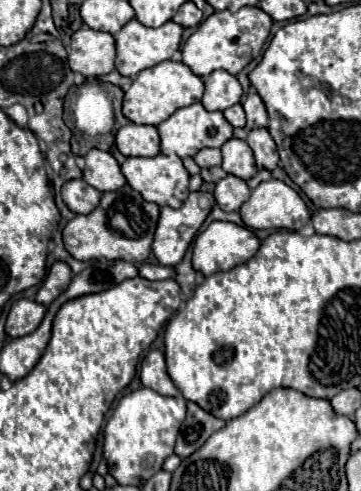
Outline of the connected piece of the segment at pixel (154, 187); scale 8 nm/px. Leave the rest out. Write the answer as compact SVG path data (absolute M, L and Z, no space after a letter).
M155 155L155 157L127 157L121 165L121 173L127 183L141 193L141 197L149 203L157 203L159 207L179 209L189 197L189 173L185 171L181 159L177 155Z

